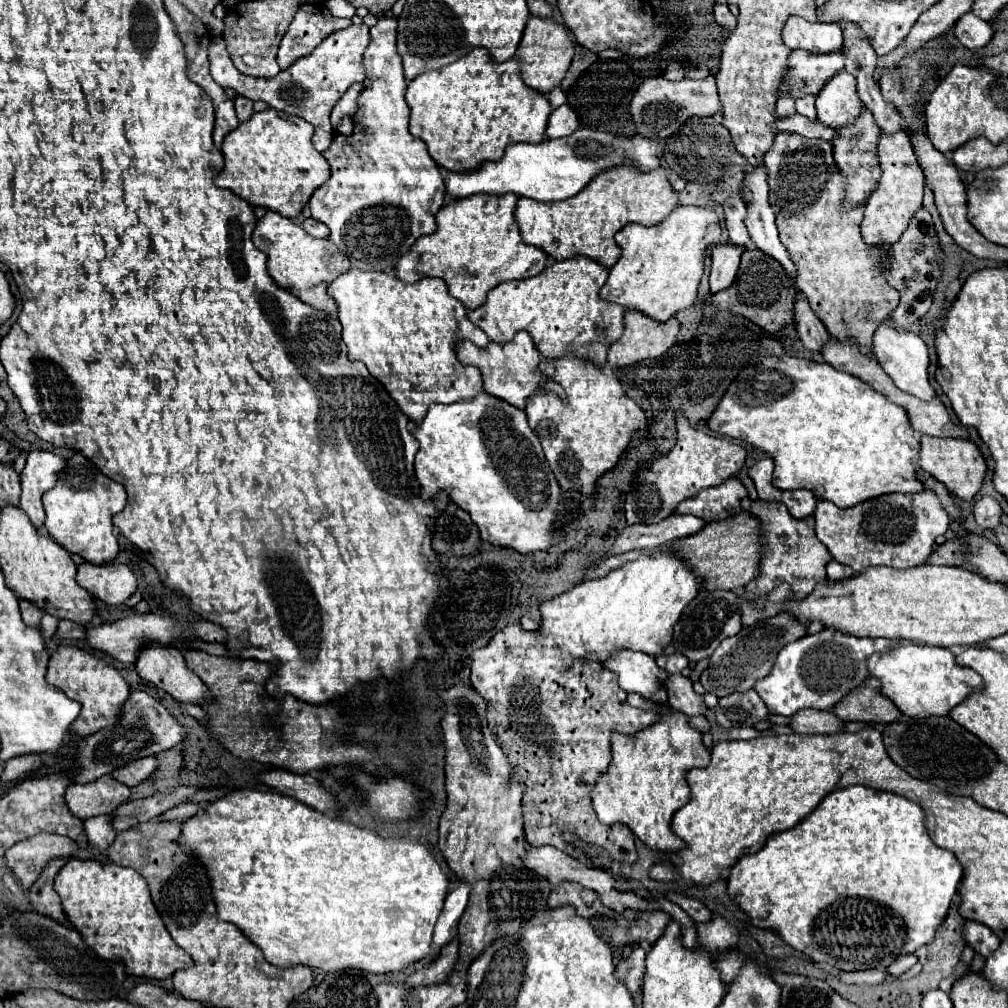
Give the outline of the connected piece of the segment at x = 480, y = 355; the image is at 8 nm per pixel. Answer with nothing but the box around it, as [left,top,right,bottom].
[456,330,546,408]

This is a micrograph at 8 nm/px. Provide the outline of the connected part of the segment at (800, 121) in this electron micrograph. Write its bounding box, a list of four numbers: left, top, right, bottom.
[776,114,840,142]

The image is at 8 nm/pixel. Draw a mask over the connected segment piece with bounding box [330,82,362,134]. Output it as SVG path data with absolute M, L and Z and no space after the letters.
M356 82L348 88L348 92L340 98L340 102L334 106L332 110L332 116L330 116L330 122L332 122L332 128L334 128L334 134L338 134L338 124L344 116L352 118L356 114L356 100L362 92L362 82Z

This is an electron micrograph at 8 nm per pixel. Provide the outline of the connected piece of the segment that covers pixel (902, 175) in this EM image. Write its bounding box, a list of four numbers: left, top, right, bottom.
[862,130,924,244]

